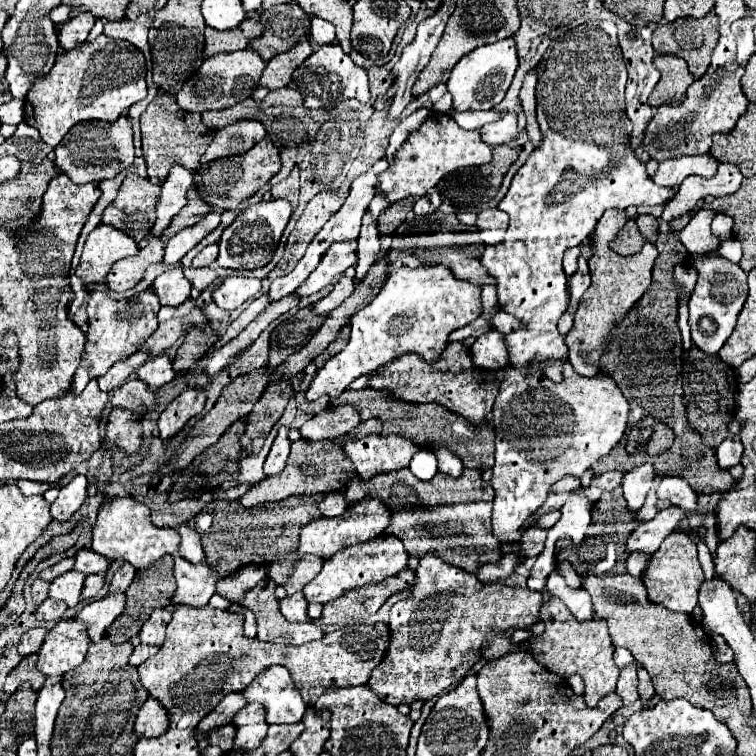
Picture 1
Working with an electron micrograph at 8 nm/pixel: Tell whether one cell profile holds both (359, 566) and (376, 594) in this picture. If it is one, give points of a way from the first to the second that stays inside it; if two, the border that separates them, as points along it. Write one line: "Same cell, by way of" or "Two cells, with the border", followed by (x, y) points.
Two cells, with the border (323, 604), (342, 597), (351, 589), (356, 589), (363, 585), (379, 584), (381, 581), (386, 580), (387, 577), (395, 576), (399, 571), (408, 568)

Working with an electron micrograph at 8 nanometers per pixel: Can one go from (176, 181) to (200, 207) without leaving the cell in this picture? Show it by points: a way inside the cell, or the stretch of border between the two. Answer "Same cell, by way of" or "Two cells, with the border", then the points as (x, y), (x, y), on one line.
Two cells, with the border (159, 238), (170, 225), (171, 219), (177, 213), (180, 213), (180, 210), (186, 205), (186, 194), (191, 188)

